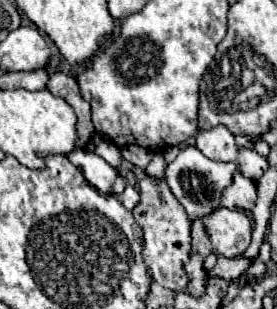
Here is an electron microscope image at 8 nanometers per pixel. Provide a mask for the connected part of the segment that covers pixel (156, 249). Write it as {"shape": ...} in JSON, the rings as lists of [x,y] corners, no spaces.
{"shape":[[[146,176],[140,180],[140,204],[132,210],[136,222],[144,230],[144,260],[150,268],[150,274],[154,276],[154,282],[160,286],[174,290],[174,292],[184,292],[190,274],[184,270],[184,264],[190,260],[190,224],[188,216],[184,216],[184,208],[176,204],[176,198],[172,196],[168,184],[158,178]]]}

